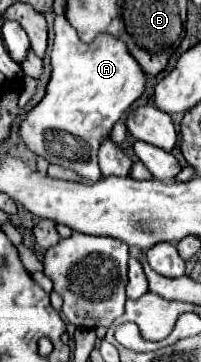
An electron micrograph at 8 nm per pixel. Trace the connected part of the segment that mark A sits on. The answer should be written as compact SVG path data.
M56 17L54 33L56 37L54 37L54 49L52 49L52 77L46 87L44 99L20 123L20 137L30 147L32 153L48 159L50 163L76 171L82 179L98 181L102 177L98 169L98 157L96 157L98 147L102 139L110 135L112 125L144 93L148 75L142 71L138 61L130 55L126 43L122 43L112 35L98 35L92 43L84 43L66 17Z

